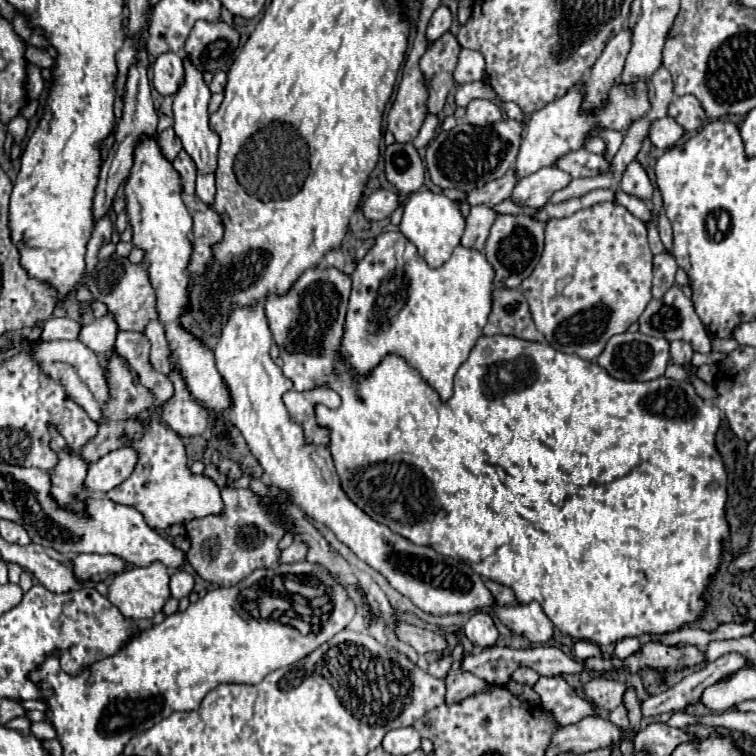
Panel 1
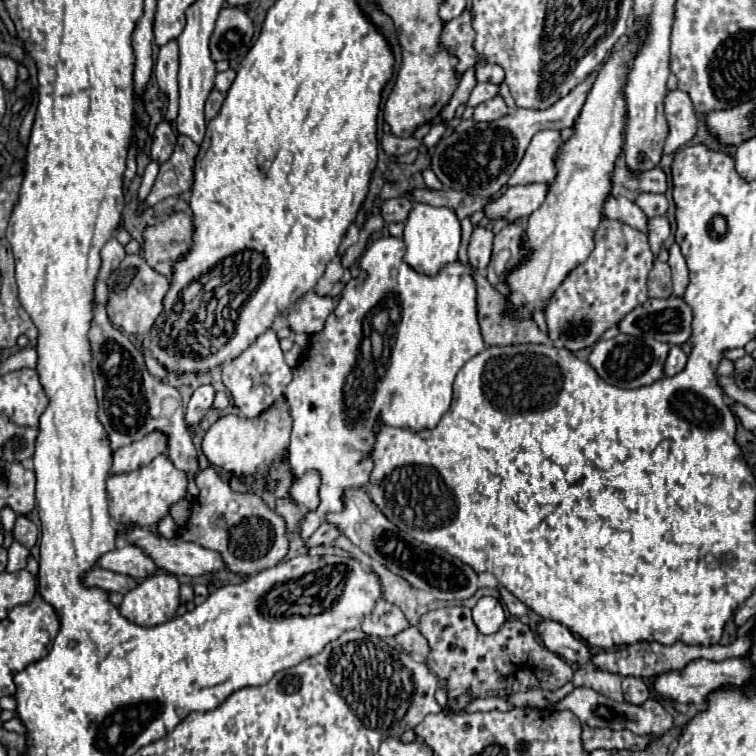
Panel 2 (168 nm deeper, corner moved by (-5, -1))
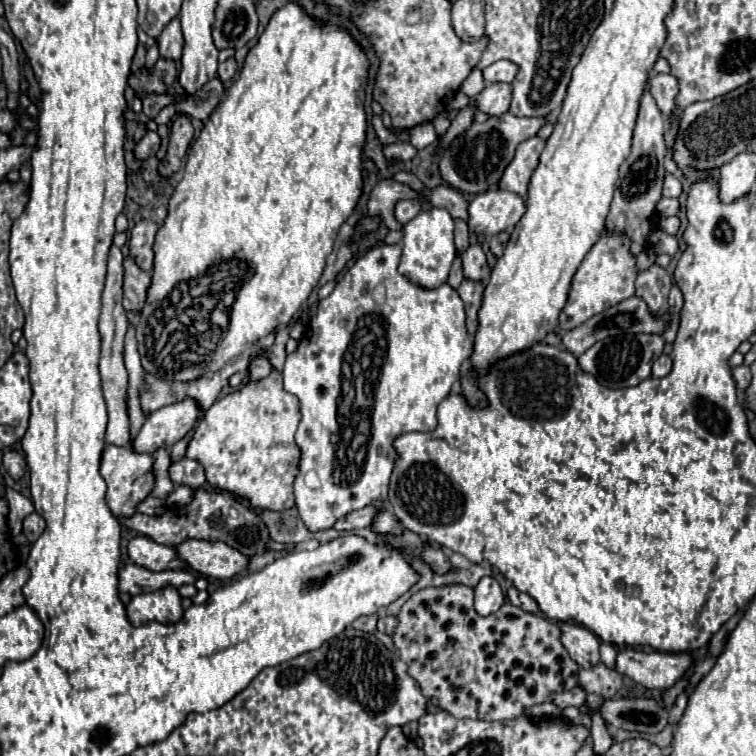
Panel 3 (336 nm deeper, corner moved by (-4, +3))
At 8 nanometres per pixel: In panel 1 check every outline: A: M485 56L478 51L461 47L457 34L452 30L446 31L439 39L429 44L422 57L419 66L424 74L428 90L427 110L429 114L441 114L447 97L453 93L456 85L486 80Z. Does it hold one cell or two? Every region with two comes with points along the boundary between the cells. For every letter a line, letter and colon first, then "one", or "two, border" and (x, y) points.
A: two, border (462, 47), (459, 50), (457, 63), (452, 73), (456, 84)

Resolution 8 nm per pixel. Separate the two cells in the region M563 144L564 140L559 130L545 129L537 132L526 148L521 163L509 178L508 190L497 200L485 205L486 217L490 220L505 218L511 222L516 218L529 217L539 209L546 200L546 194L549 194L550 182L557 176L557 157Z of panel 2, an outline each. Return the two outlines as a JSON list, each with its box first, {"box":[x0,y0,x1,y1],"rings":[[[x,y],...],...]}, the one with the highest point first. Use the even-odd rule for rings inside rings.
[{"box":[509,129,563,187],"rings":[[[545,129],[537,132],[526,148],[521,163],[509,178],[509,187],[553,181],[557,176],[557,157],[563,144],[559,130]]]},{"box":[484,182,550,221],"rings":[[[533,182],[512,186],[497,200],[485,205],[484,212],[490,220],[505,218],[508,221],[529,217],[541,207],[549,194],[550,183]]]}]

